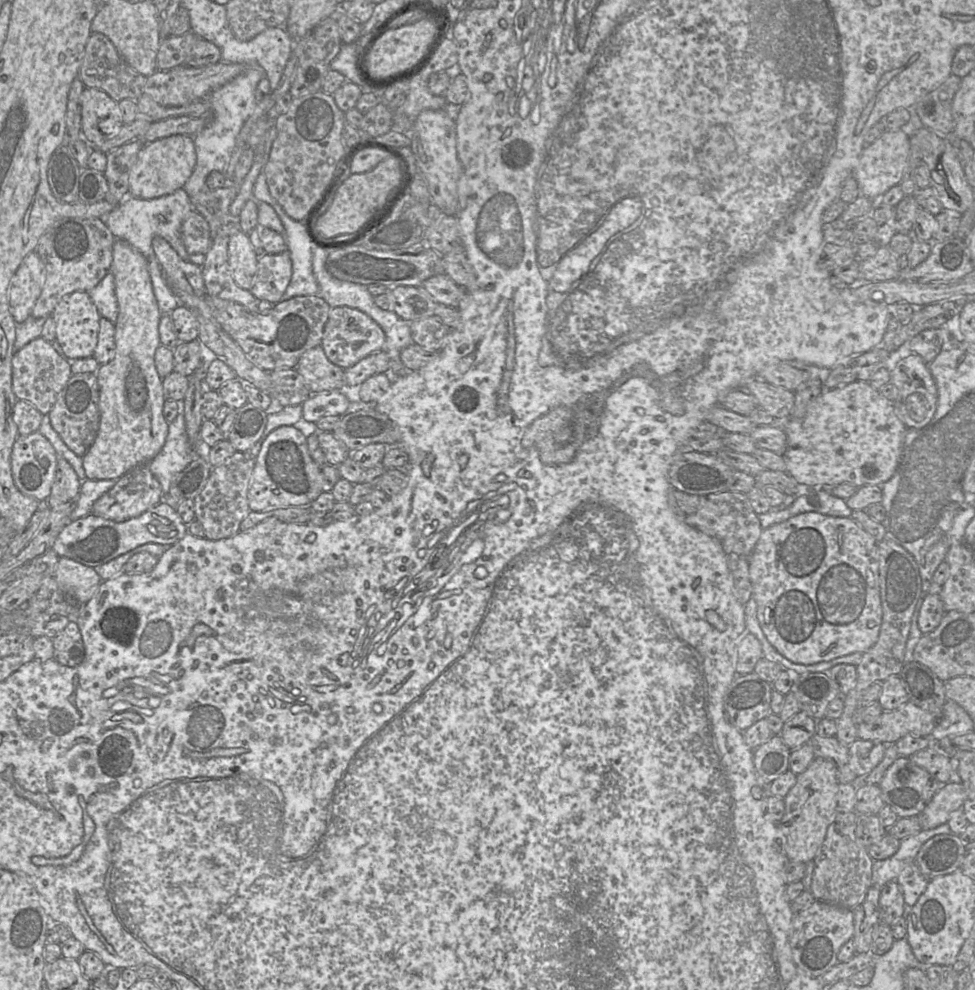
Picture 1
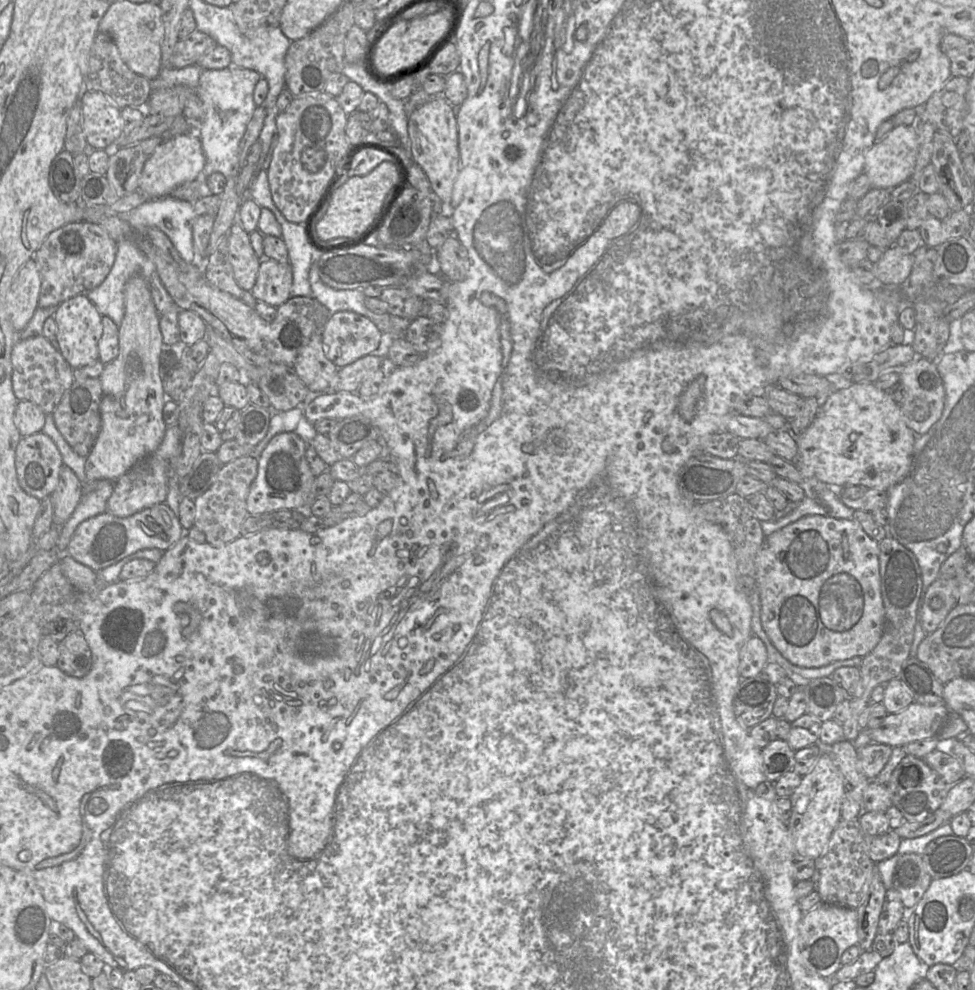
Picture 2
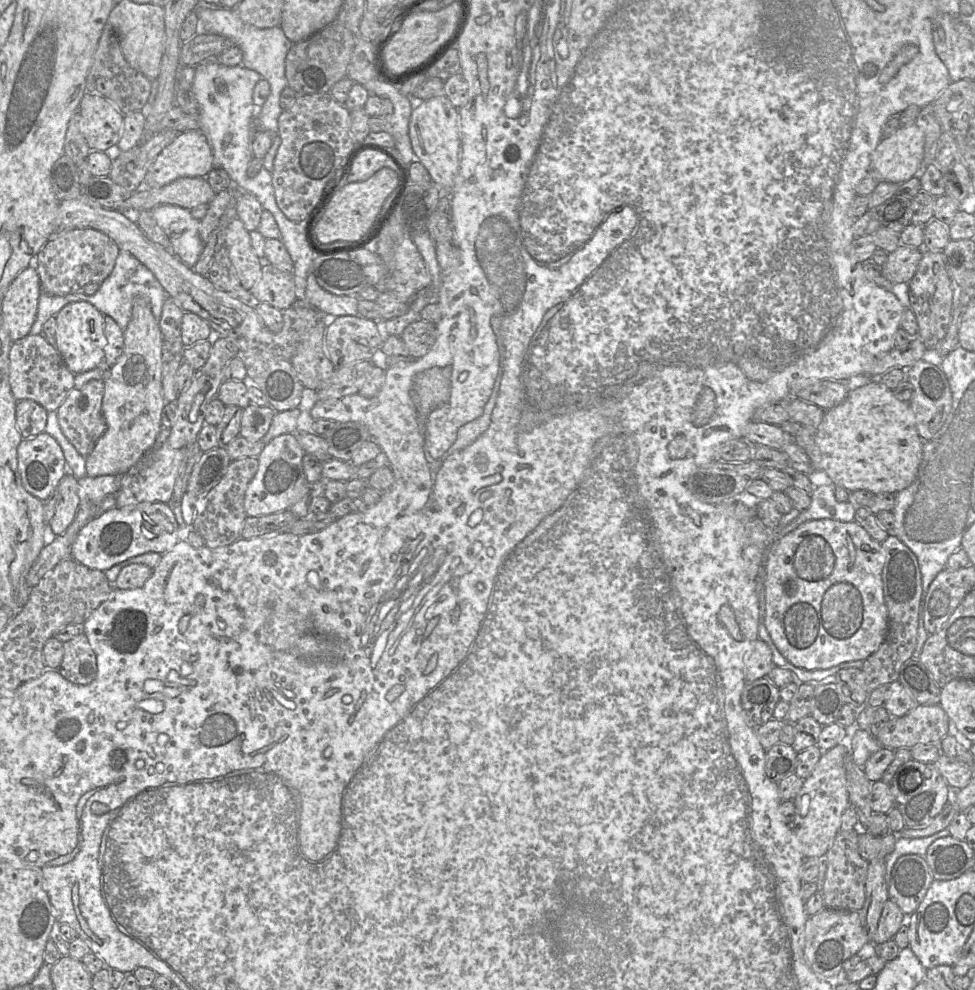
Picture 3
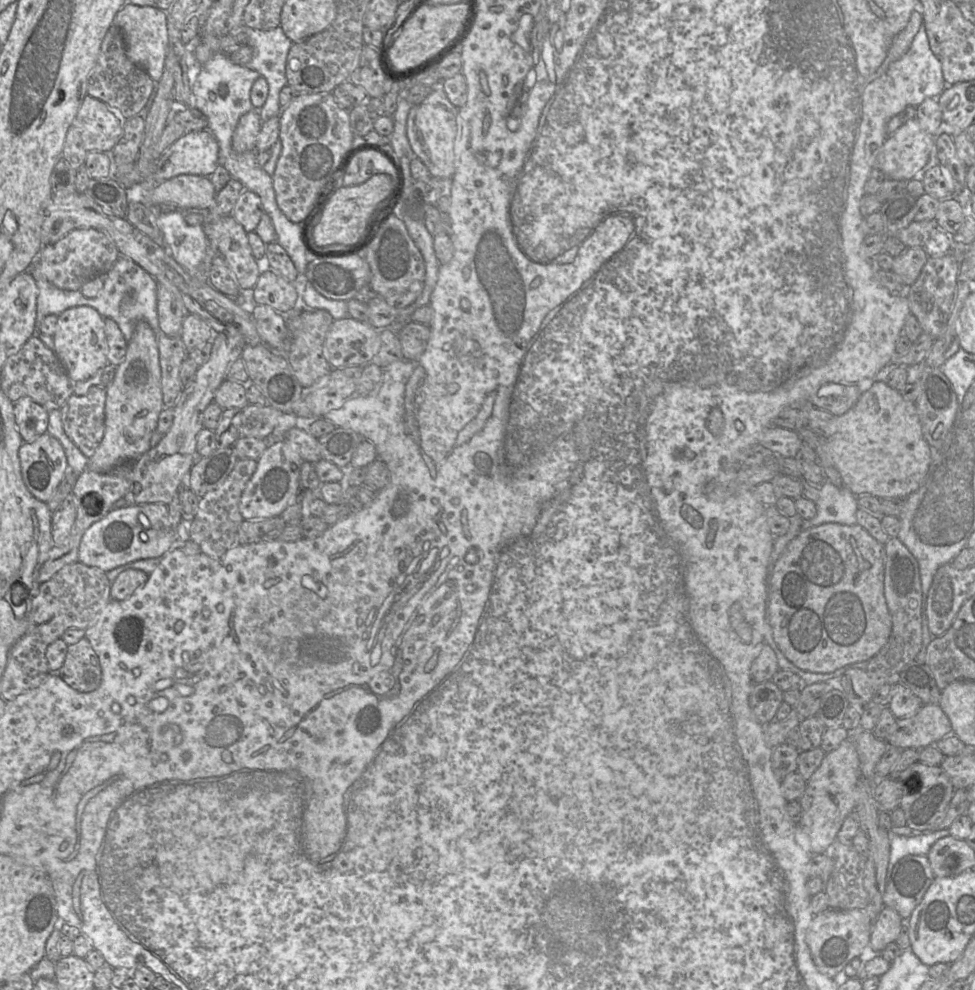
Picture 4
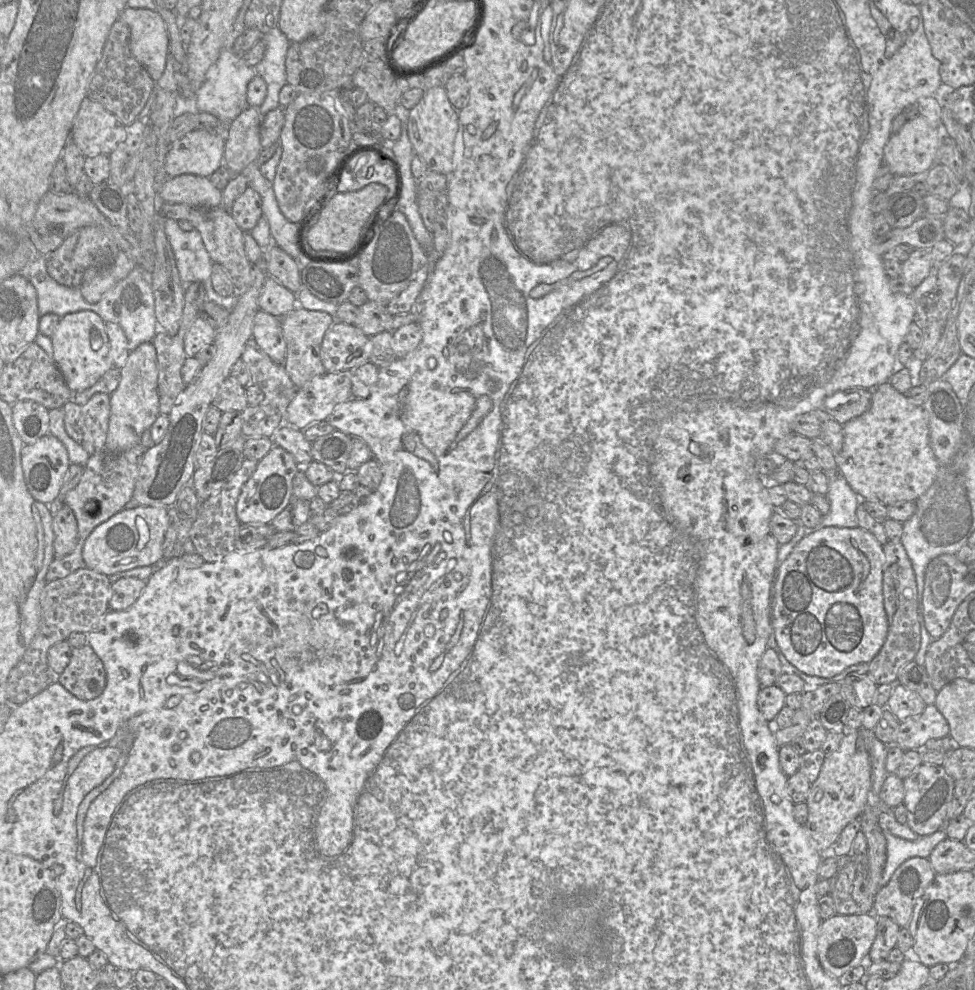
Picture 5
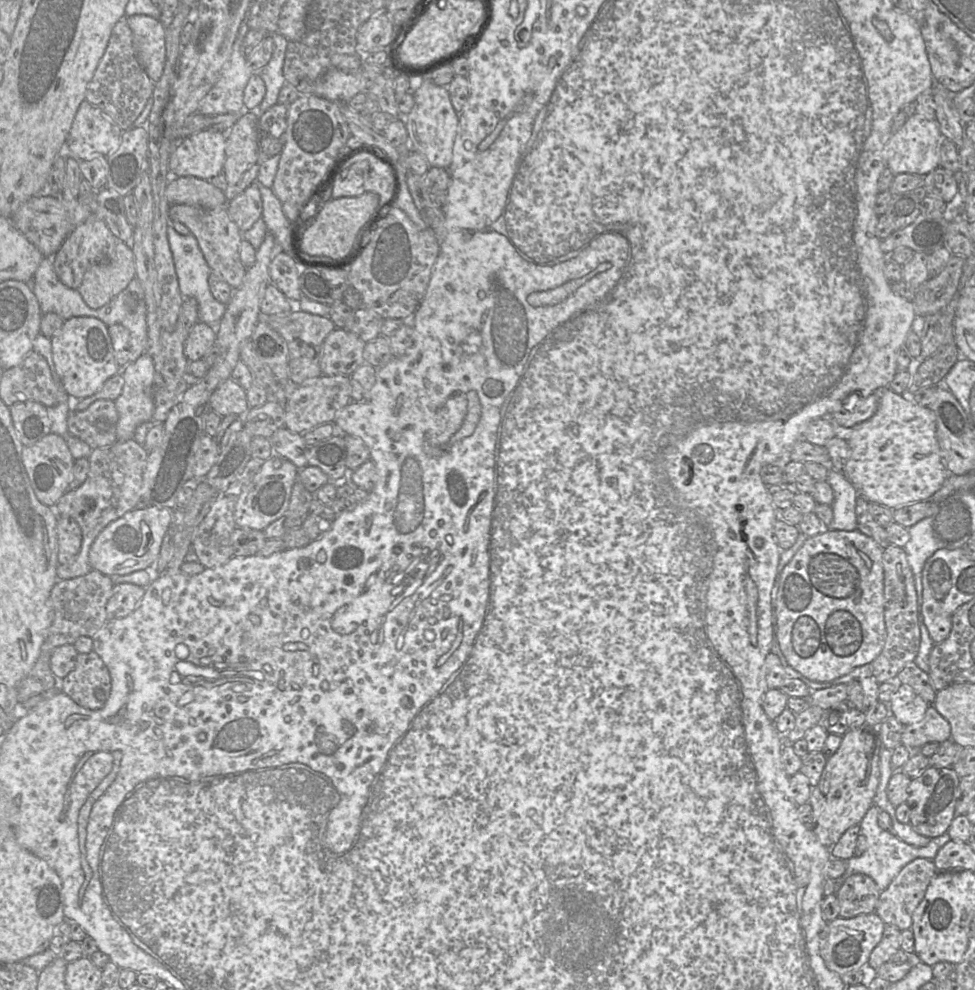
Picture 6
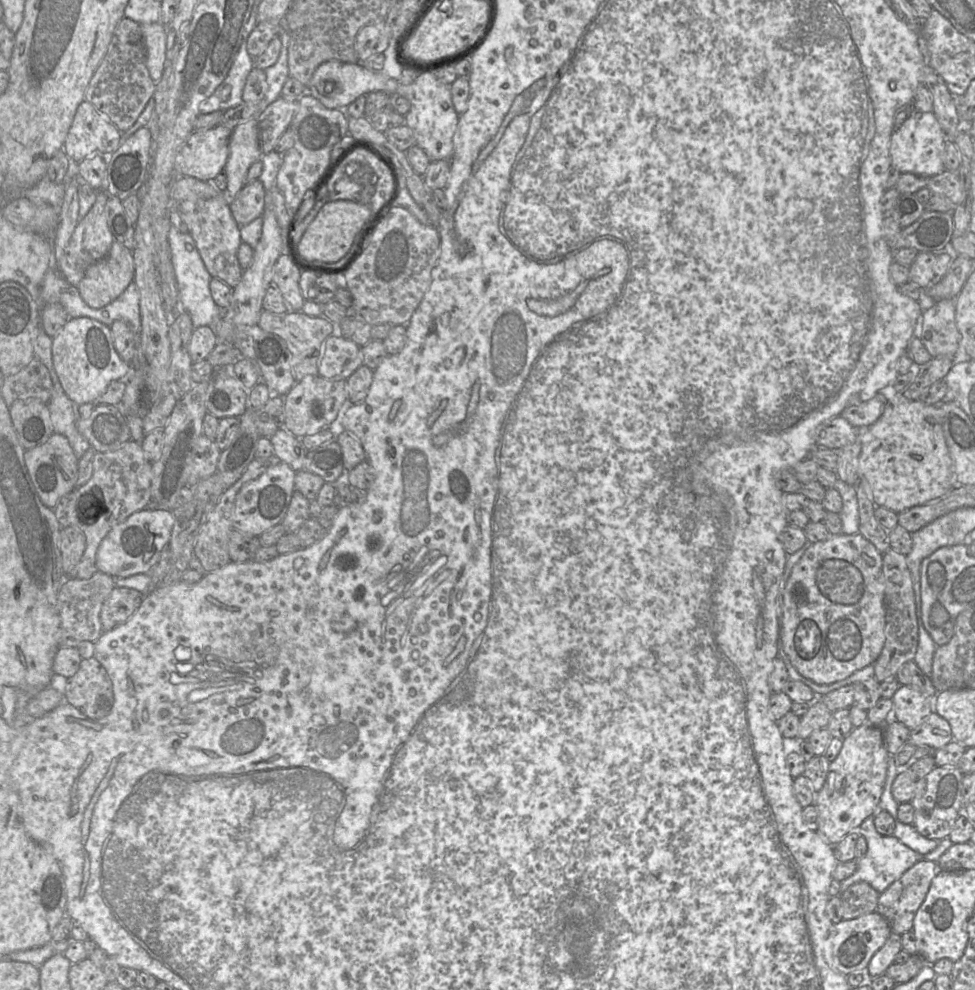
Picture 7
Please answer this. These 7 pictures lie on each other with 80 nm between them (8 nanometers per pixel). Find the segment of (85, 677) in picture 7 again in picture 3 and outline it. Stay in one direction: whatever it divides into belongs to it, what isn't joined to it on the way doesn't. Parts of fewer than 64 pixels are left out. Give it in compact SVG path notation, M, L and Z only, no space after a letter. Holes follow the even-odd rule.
M84 633L63 643L64 656L57 672L76 685L88 685L97 676L97 659Z

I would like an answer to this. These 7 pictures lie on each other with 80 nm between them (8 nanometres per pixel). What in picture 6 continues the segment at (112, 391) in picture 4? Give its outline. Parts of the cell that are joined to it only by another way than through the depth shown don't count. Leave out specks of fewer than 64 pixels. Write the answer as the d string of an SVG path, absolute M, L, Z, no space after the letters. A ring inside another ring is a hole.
M145 352L136 361L123 367L121 373L124 385L114 403L118 412L117 440L125 441L133 438L139 425L151 423L154 413L153 357Z

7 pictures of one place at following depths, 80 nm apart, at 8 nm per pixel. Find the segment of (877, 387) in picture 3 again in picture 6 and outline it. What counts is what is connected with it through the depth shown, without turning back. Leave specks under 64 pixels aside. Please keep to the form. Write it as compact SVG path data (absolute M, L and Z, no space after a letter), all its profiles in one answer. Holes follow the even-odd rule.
M889 387L876 393L880 398L876 413L850 431L850 437L847 440L849 458L843 474L853 483L859 495L864 496L869 502L890 509L928 500L942 487L949 475L944 466L937 439L935 414L929 407L919 406L910 401L907 393L900 395Z

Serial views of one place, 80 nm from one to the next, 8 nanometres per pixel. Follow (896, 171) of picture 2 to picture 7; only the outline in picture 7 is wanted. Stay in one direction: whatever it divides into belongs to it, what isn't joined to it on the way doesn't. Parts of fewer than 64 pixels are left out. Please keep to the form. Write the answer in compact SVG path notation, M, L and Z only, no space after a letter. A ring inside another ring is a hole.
M916 111L892 133L890 140L891 167L900 173L932 177L942 173L944 143L947 139L933 112Z

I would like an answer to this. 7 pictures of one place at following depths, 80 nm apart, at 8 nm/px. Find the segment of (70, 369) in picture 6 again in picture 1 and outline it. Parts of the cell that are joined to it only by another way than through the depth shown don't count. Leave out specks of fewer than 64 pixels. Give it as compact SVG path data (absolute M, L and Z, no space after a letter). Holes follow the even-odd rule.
M75 291L54 308L56 340L68 360L92 357L98 342L100 314L89 293Z

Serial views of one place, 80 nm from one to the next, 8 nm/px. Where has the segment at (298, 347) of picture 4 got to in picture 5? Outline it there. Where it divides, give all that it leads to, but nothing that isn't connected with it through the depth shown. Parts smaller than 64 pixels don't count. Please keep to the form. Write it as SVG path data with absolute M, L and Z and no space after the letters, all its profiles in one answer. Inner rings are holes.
M294 309L281 318L281 327L287 343L284 367L292 382L301 388L326 373L321 361L321 344L335 318L323 311Z

